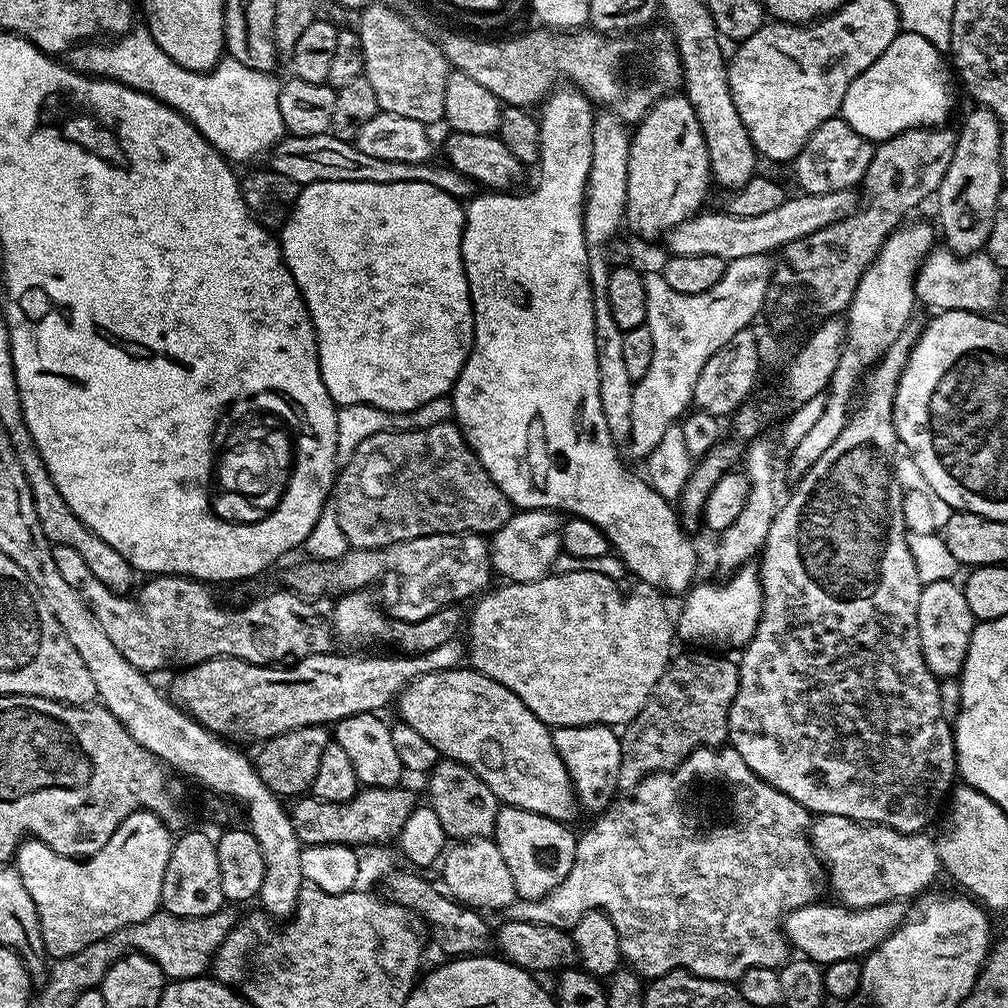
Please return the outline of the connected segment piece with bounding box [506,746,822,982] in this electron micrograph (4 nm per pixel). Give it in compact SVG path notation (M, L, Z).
M730 746L695 748L678 767L672 769L670 772L655 772L654 774L650 774L637 788L632 789L630 794L620 799L609 804L605 812L599 813L599 815L593 819L596 821L594 821L584 833L582 831L579 833L576 841L576 857L574 858L574 866L570 866L570 874L566 874L566 878L562 878L562 882L558 882L558 886L554 886L554 890L542 898L538 898L537 900L516 899L516 901L506 909L507 919L517 920L518 922L534 922L535 924L545 924L546 926L571 930L578 922L578 918L582 918L582 914L595 911L605 912L610 918L610 922L614 922L614 930L618 930L618 942L620 943L620 954L623 963L641 978L655 978L658 976L665 976L667 972L678 972L683 970L685 972L692 972L695 976L699 976L701 980L727 980L729 982L736 982L739 981L742 974L746 974L746 970L750 970L751 968L779 969L781 965L788 963L790 959L790 945L788 937L785 936L782 931L782 921L787 913L793 912L796 908L802 908L807 904L813 903L813 901L819 897L816 895L820 892L820 884L822 888L822 861L820 857L817 856L816 849L812 847L809 837L806 835L810 828L810 813L807 808L803 808L801 804L794 802L794 798L782 794L782 790L770 786L758 774L754 774L750 770L750 766L746 766L746 762L742 762L742 754L738 754L738 750L734 750Z

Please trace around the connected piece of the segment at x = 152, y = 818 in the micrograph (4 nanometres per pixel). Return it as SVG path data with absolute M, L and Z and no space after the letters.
M142 811L125 818L118 830L110 834L110 842L87 858L58 854L50 850L43 840L21 840L14 857L14 867L22 878L22 886L26 886L30 898L34 898L45 953L52 958L78 954L78 950L86 950L90 942L98 942L131 924L146 922L155 912L161 911L162 878L166 878L166 862L170 862L173 843L174 834L157 818L156 813Z

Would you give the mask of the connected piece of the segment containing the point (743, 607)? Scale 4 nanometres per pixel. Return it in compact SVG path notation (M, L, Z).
M749 562L742 568L737 568L735 572L727 577L725 584L700 584L697 583L683 597L684 609L674 620L674 628L684 640L689 640L689 645L699 646L704 650L728 650L724 648L736 648L743 650L754 638L754 630L760 621L762 614L762 586L760 585L760 574L755 563Z

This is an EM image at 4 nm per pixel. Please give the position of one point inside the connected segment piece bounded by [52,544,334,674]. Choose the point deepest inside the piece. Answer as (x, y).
(174, 619)

